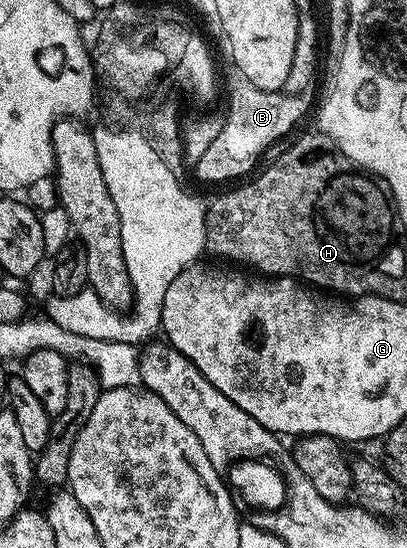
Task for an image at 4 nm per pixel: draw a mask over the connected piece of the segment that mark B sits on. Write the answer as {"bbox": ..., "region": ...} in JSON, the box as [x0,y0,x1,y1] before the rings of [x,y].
{"bbox":[193,78,307,184],"region":[[[235,78],[231,84],[231,105],[225,111],[224,128],[217,138],[213,139],[209,148],[202,154],[199,161],[193,164],[195,176],[199,180],[204,180],[207,184],[223,184],[226,180],[238,181],[246,177],[251,167],[259,160],[259,155],[266,150],[270,144],[275,144],[303,115],[307,112],[306,95],[288,95],[287,92],[280,90],[278,92],[266,92],[261,90],[255,84],[250,84],[248,80]]]}

